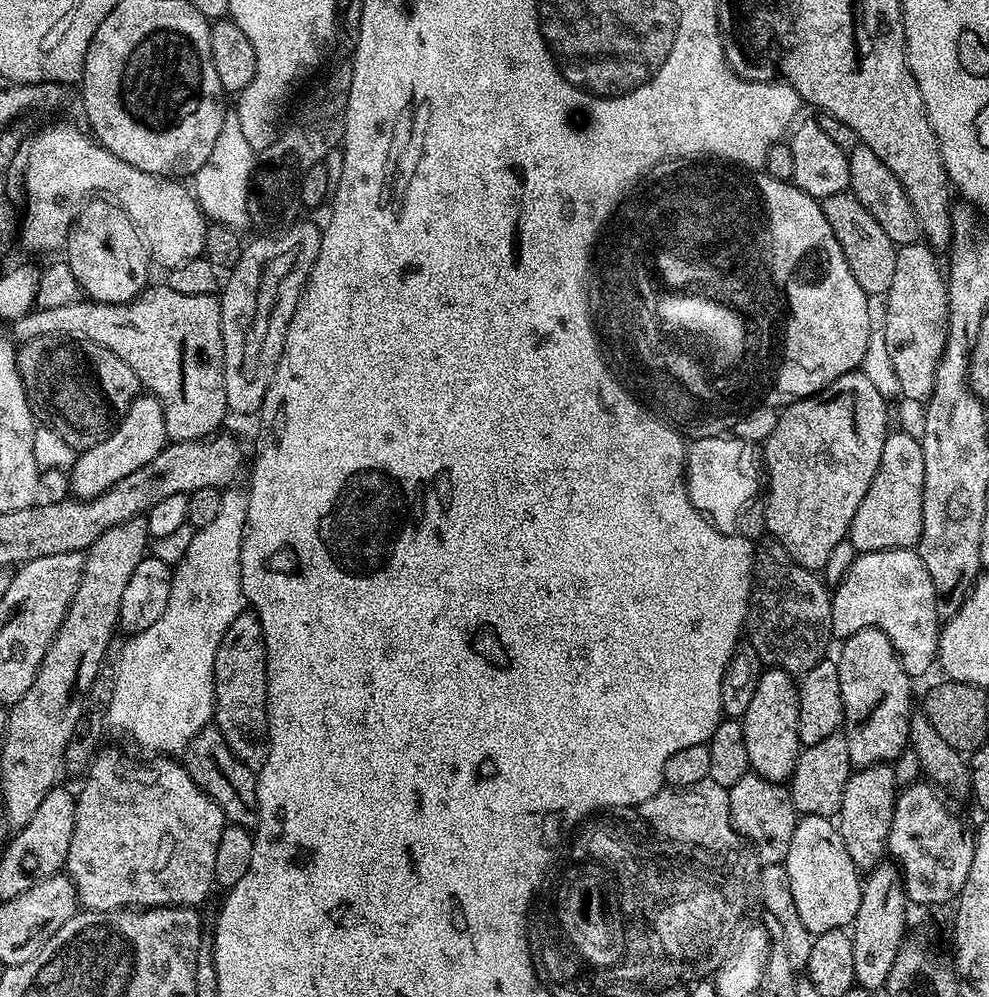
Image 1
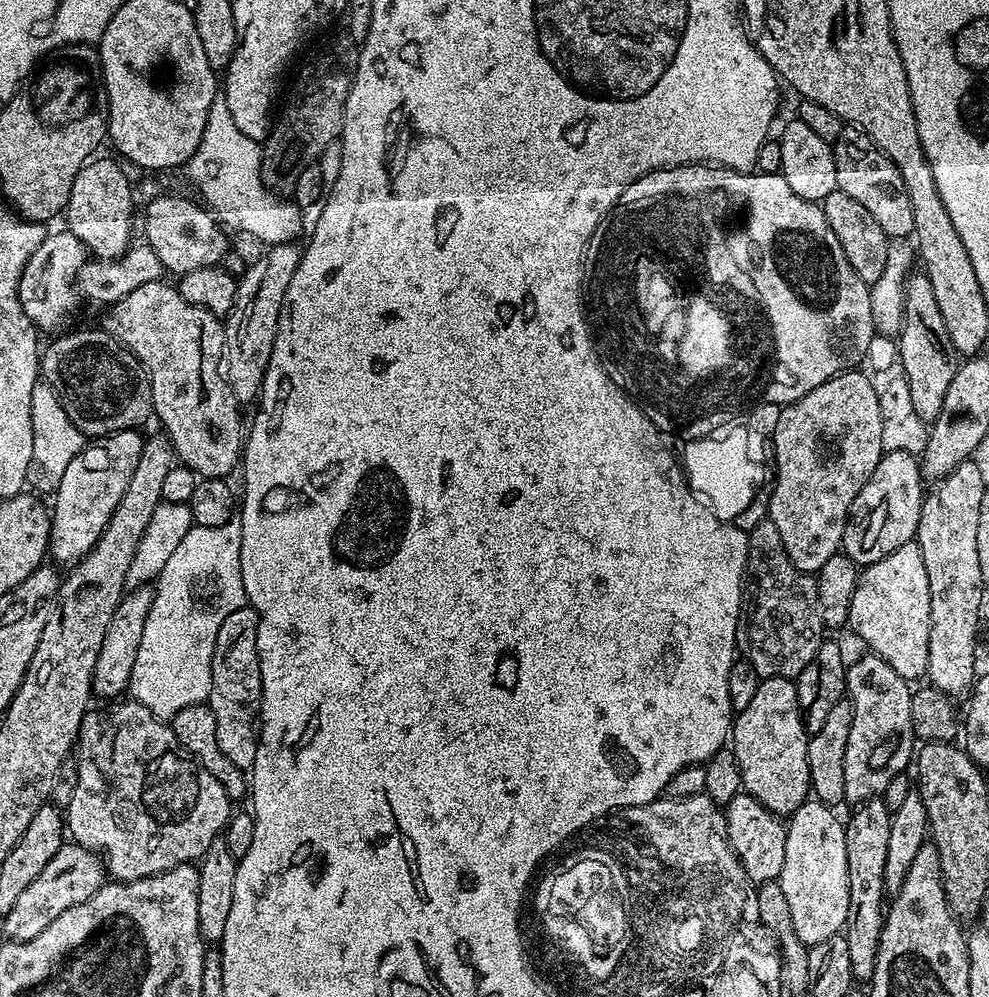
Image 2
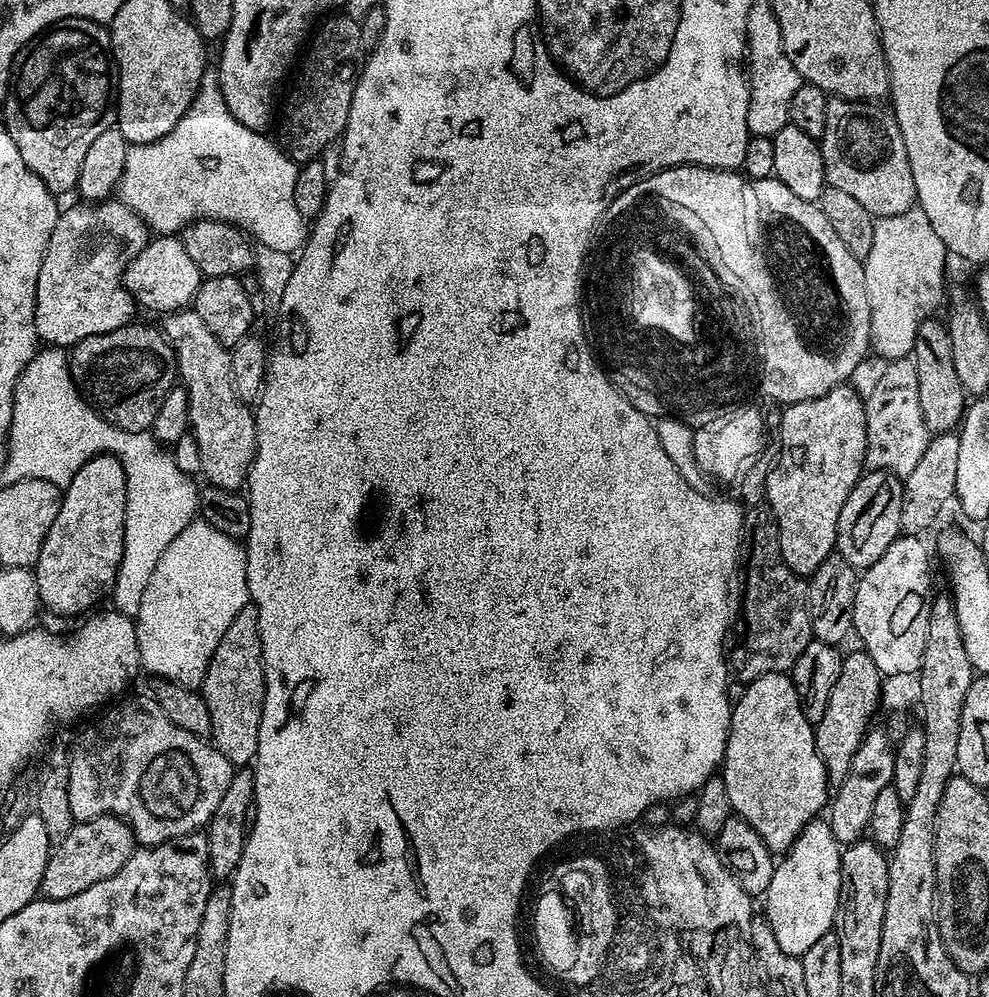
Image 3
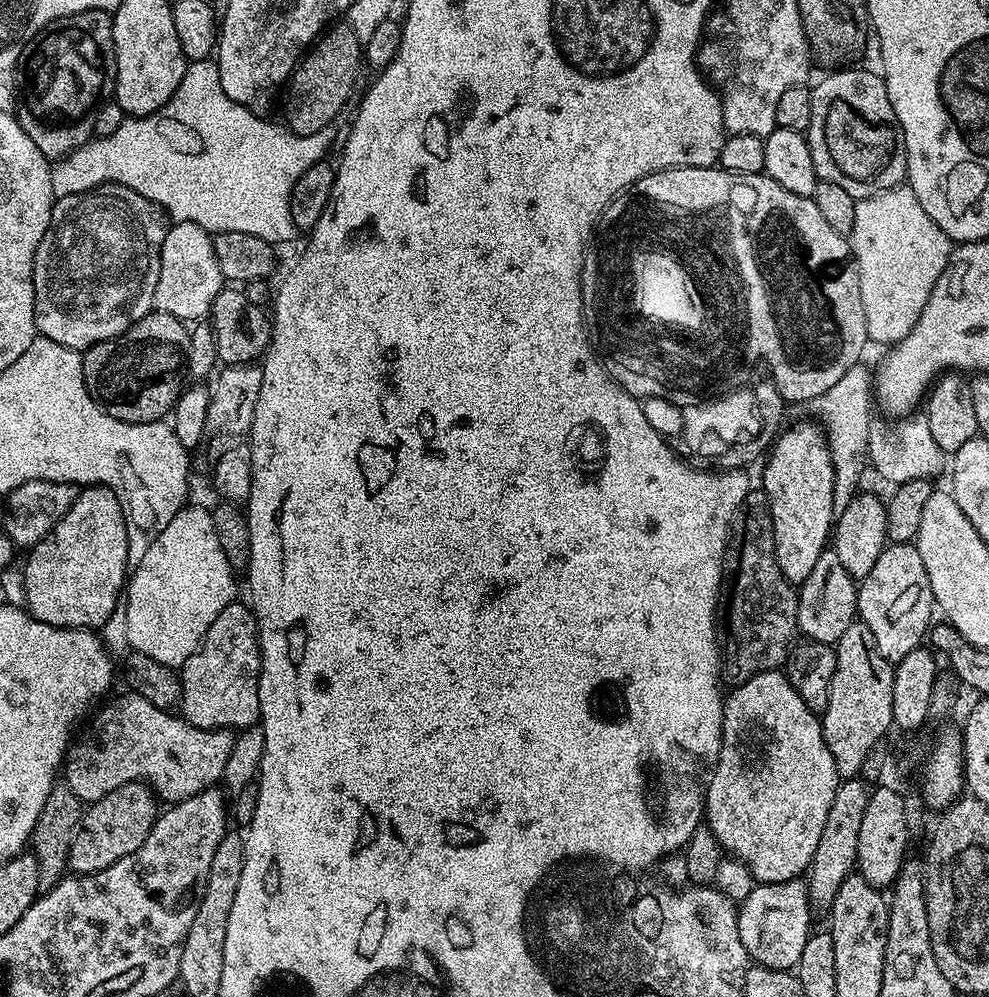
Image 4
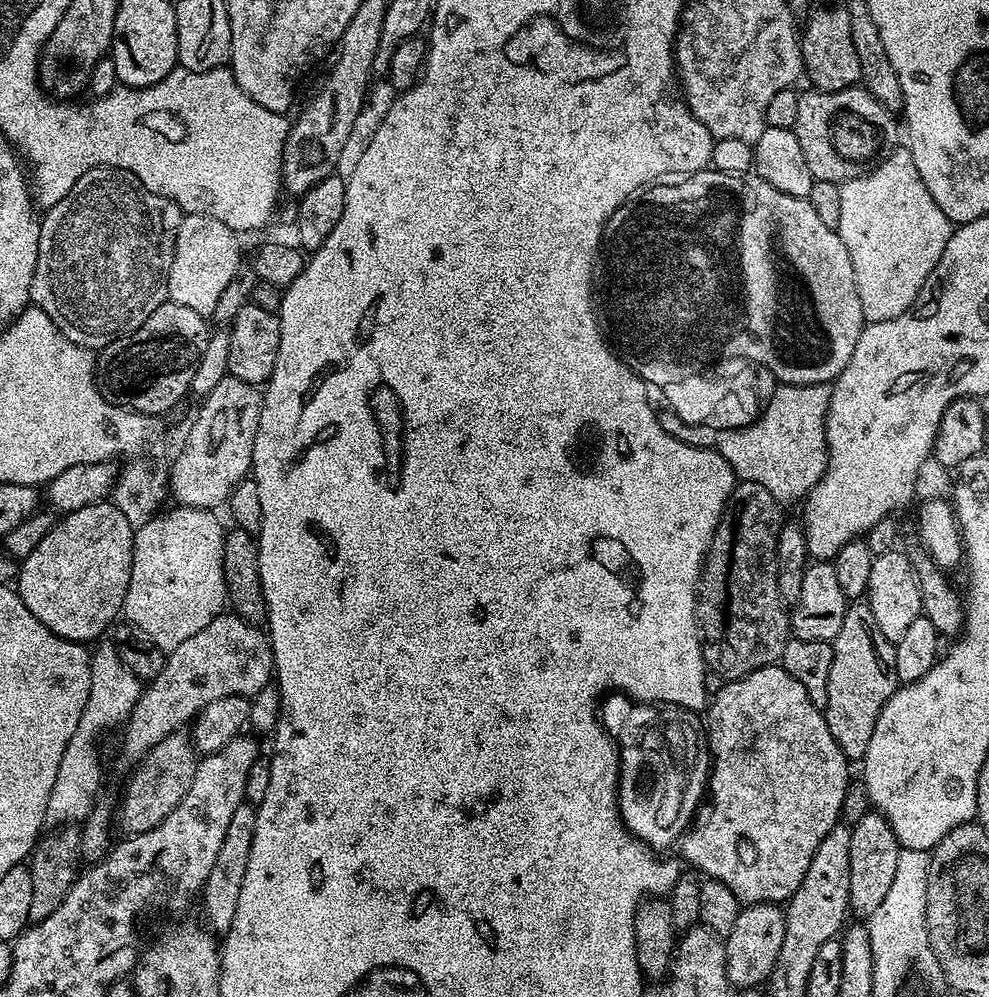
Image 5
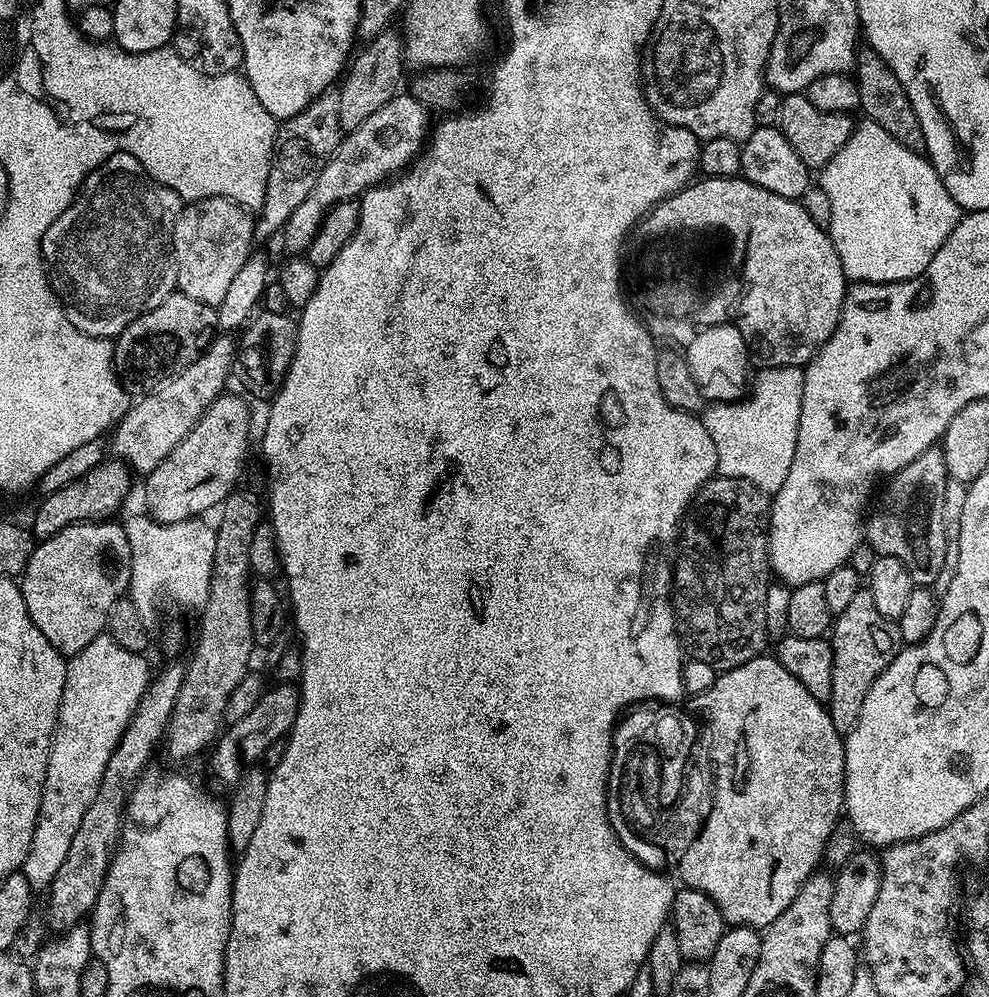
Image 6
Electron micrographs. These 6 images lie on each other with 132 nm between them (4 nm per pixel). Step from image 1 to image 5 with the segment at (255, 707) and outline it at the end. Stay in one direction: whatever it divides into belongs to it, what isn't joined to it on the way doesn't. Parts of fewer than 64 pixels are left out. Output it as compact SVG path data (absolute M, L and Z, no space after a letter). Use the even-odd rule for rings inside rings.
M235 614L215 616L210 626L202 626L202 630L194 634L194 638L186 638L182 646L167 653L162 670L153 680L143 685L137 704L122 728L124 741L120 744L121 762L128 764L127 766L139 764L151 748L158 746L158 742L162 742L162 738L177 731L184 726L184 723L187 725L203 708L210 706L210 702L218 702L218 698L230 698L231 696L251 698L254 694L258 694L258 690L269 687L273 676L272 642L268 638L267 631L263 627L244 621Z

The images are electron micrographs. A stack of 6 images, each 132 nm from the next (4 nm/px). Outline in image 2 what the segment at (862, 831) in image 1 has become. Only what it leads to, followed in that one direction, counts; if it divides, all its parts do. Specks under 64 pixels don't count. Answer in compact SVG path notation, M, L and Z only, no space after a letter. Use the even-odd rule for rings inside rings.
M883 799L868 800L851 809L852 817L847 817L846 870L850 874L850 910L848 923L842 933L850 946L850 966L857 981L871 981L878 958L880 935L884 929L886 915L886 893L884 891L884 870L886 849L890 839L892 812L884 805Z

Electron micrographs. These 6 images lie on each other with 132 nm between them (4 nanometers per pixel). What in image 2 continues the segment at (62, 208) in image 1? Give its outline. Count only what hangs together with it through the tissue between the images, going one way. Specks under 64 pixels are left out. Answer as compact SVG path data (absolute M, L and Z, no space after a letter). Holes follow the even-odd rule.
M156 196L149 202L148 213L144 216L147 247L152 248L165 269L169 273L176 272L177 277L186 275L190 270L217 267L230 249L227 234L203 203L195 204L184 196Z

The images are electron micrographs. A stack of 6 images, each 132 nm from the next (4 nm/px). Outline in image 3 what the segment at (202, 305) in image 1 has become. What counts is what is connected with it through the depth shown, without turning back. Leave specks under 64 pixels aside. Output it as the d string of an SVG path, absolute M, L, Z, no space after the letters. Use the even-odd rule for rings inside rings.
M177 310L163 317L162 331L176 354L179 383L188 395L188 426L202 454L202 476L213 488L243 489L256 456L256 418L253 409L236 395L230 370L231 351L198 318L195 310Z

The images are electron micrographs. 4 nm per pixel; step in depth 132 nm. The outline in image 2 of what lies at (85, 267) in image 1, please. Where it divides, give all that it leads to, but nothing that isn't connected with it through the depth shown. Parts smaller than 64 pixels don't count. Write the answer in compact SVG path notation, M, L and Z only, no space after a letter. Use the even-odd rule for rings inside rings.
M92 158L81 168L70 186L66 209L67 231L84 243L97 260L119 260L130 247L132 236L132 188L128 176L112 160Z

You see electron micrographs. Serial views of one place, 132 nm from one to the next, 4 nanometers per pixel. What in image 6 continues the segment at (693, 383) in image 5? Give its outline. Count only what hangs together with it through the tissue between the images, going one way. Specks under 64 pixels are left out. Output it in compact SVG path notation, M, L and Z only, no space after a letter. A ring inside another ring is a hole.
M715 324L704 328L686 345L686 359L690 374L694 374L694 382L698 382L698 390L705 401L717 404L730 404L745 395L750 384L748 356L750 360L748 343L735 324Z

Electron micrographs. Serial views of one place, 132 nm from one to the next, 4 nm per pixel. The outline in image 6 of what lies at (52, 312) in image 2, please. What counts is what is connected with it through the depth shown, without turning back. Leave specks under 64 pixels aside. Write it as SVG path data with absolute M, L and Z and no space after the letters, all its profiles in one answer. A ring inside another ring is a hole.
M115 152L105 164L98 166L96 170L85 178L84 187L80 189L72 205L50 226L50 230L44 232L42 238L42 254L44 255L44 267L48 269L48 282L55 290L60 303L68 311L68 321L78 330L82 330L88 336L103 336L115 338L123 332L130 322L134 322L144 312L154 310L154 306L162 303L167 296L177 291L176 287L176 255L172 252L172 239L174 238L174 222L178 222L178 214L182 207L182 201L178 194L174 194L172 188L167 188L150 175L142 166L138 158L134 158L125 152Z

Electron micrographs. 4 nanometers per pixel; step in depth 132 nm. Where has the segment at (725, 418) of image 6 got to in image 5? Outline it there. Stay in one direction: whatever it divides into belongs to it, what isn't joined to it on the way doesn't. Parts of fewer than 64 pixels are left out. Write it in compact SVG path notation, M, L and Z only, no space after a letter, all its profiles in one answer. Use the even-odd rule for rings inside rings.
M780 384L777 392L763 405L753 424L730 428L718 436L718 451L740 480L749 480L770 494L782 506L803 501L809 489L817 484L828 465L828 447L824 437L824 416L828 412L828 384Z

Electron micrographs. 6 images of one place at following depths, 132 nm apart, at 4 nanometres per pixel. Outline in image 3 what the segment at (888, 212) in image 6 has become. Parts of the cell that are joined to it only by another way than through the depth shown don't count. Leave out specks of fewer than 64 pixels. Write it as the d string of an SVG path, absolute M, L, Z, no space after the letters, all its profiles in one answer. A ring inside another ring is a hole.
M918 206L902 214L879 217L873 230L870 252L862 262L866 298L870 302L870 348L889 361L911 357L918 326L945 299L944 263L950 260L950 253L942 238L934 234L930 218Z

